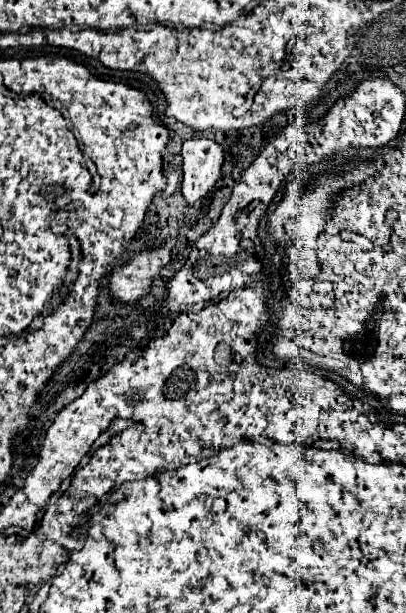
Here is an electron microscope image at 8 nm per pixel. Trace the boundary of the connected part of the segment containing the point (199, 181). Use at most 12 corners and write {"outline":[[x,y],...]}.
{"outline":[[183,143],[183,197],[205,197],[221,177],[225,149]]}

